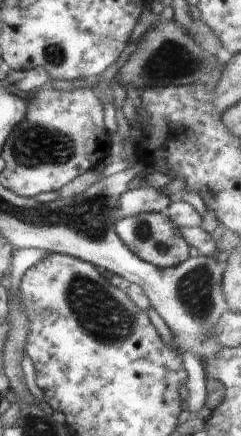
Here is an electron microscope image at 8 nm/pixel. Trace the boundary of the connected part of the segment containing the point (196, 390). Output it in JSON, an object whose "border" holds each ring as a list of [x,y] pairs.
{"border":[[[181,352],[181,354],[188,376],[186,390],[189,392],[190,420],[194,420],[194,418],[198,418],[201,408],[206,404],[206,377],[208,373],[201,358],[194,356],[192,352]]]}

